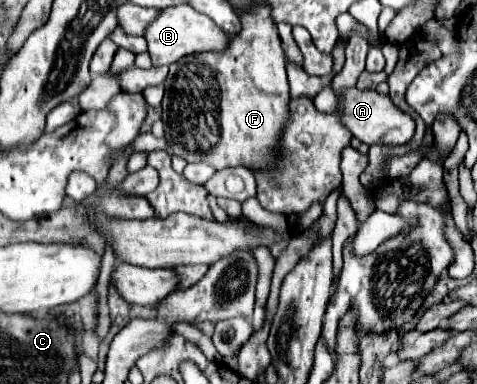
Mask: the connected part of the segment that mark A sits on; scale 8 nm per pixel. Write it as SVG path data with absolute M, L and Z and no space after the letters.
M326 85L316 97L314 105L320 113L338 113L342 125L352 133L352 137L358 137L362 143L386 143L386 145L404 145L414 135L414 121L410 115L404 115L388 95L380 95L378 91L360 91L358 87L334 91L332 85Z

